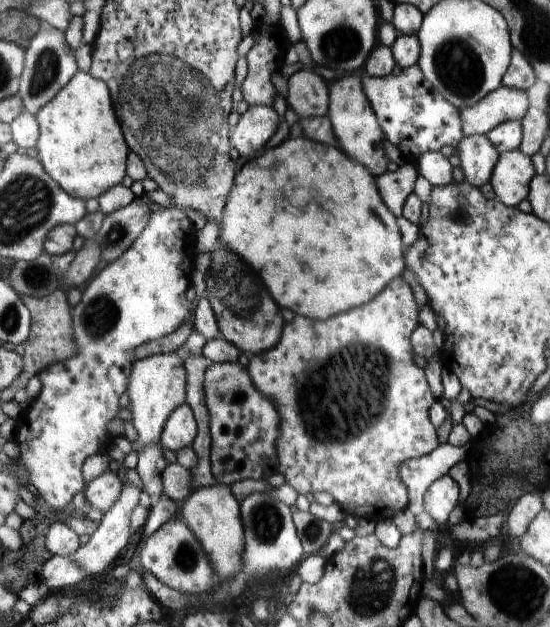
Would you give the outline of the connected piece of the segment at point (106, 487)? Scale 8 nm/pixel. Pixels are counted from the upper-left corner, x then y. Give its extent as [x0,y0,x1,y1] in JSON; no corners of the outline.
[85,471,123,515]

